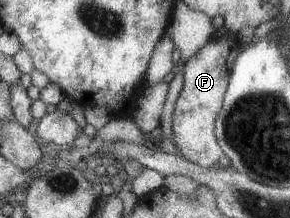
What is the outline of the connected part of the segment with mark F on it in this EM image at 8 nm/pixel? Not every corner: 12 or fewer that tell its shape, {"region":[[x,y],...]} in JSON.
{"region":[[237,35],[202,45],[184,64],[172,111],[177,154],[230,166],[214,136]]}

